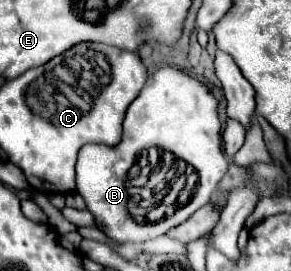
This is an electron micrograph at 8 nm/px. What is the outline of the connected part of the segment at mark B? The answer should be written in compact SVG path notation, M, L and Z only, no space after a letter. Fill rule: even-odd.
M165 66L165 68L159 68L155 70L143 90L137 94L137 98L129 104L127 108L127 114L125 114L125 120L123 120L123 136L121 136L121 142L115 144L115 146L107 146L107 144L85 144L81 150L79 150L79 158L77 158L77 166L75 166L75 184L77 184L77 192L83 196L85 204L87 204L87 210L95 216L97 220L97 226L109 236L113 238L115 242L143 242L143 240L149 240L149 238L157 238L157 236L163 236L167 230L171 230L173 226L185 222L193 212L197 212L201 206L205 206L207 202L211 202L211 196L215 194L217 190L217 184L219 180L223 178L223 174L227 172L227 164L229 160L225 158L223 150L221 150L221 122L217 118L217 98L209 92L209 88L205 84L201 84L199 80L187 76L185 72L177 70L177 68L171 68L171 66ZM145 150L157 150L157 158L153 158L153 162L149 160L149 152Z

